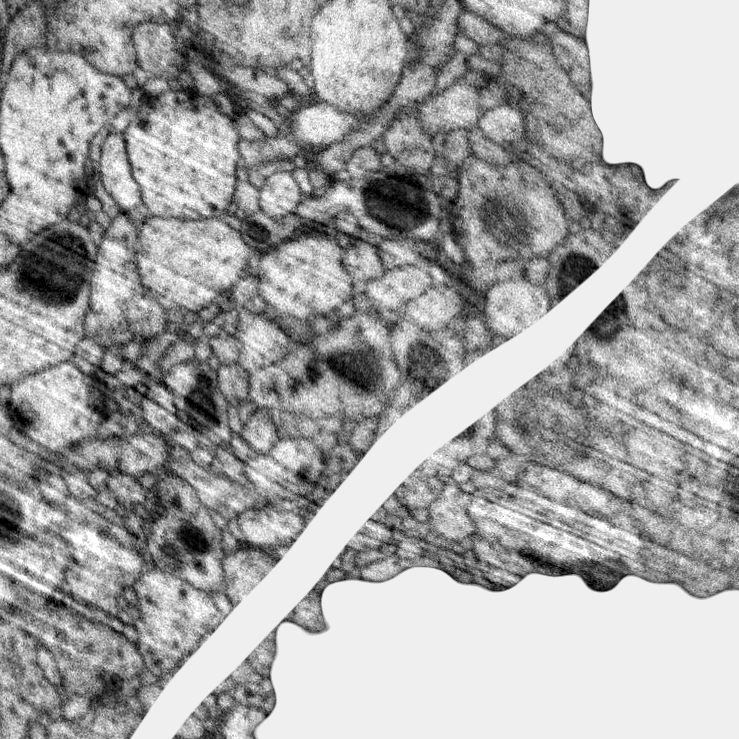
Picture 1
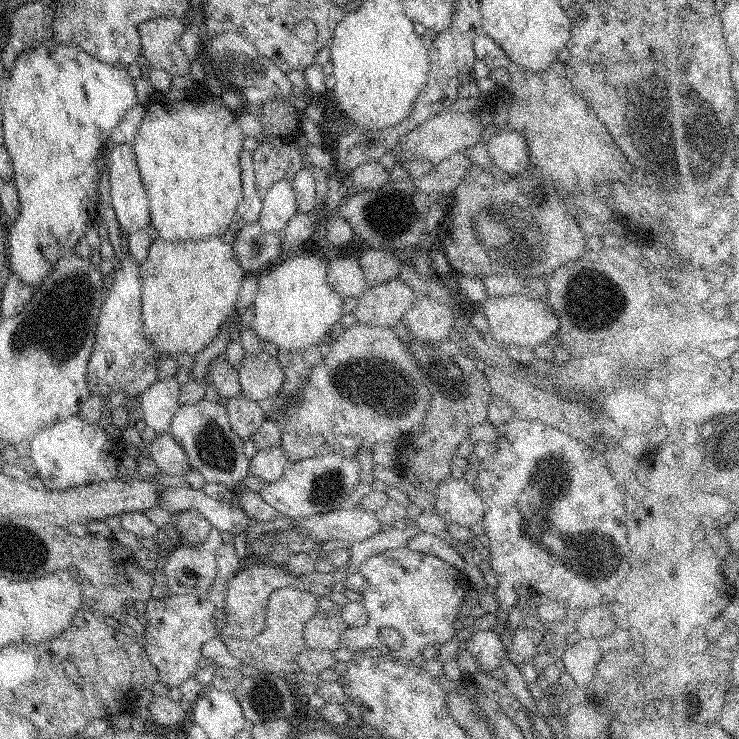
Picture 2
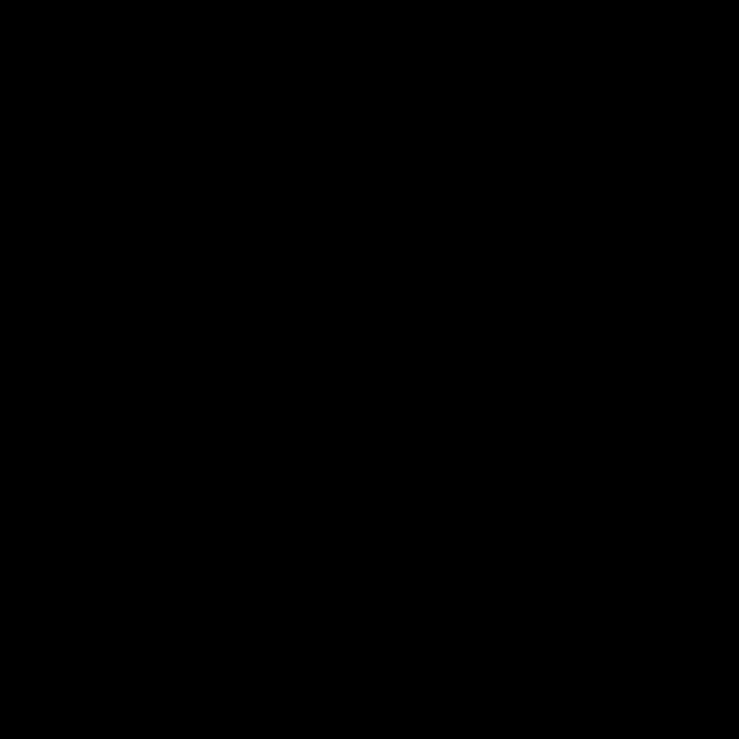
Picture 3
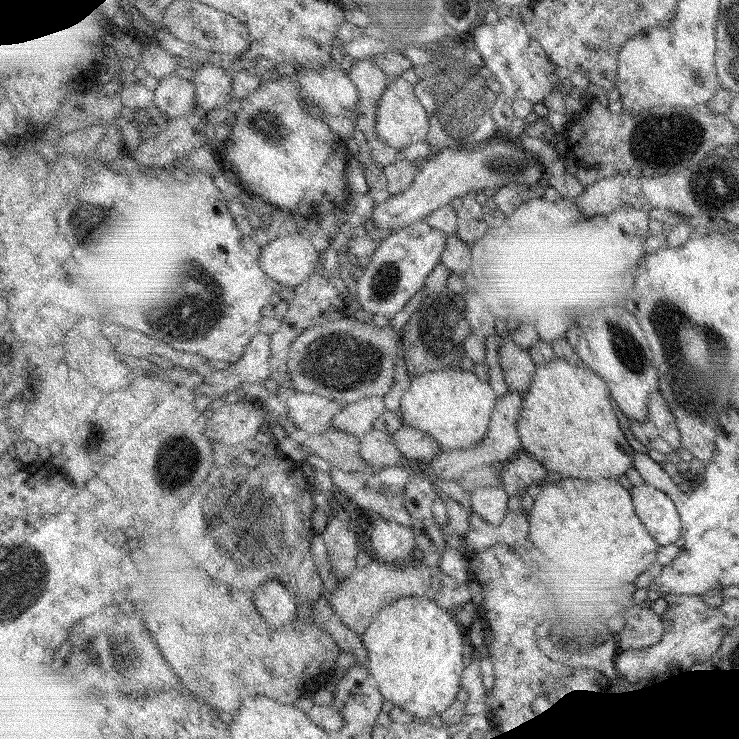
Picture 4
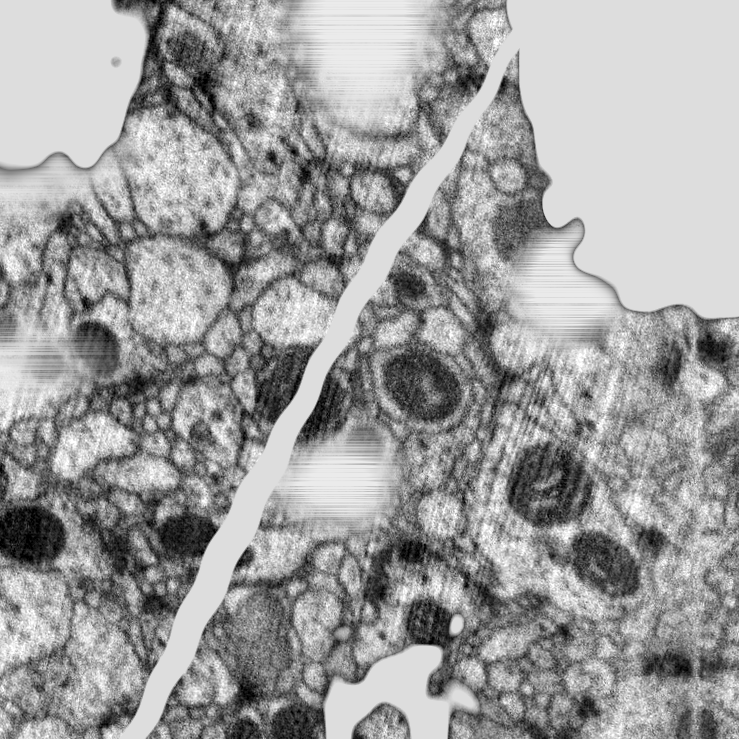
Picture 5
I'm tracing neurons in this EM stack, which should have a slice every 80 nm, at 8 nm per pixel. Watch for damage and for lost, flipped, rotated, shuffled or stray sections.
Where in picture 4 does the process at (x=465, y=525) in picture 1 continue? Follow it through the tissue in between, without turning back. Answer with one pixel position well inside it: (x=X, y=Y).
(x=291, y=261)

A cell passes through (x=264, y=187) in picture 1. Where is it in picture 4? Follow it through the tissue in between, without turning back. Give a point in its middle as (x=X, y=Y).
(x=490, y=503)

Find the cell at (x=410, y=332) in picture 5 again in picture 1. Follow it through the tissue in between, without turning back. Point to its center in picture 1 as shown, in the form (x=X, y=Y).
(x=389, y=291)

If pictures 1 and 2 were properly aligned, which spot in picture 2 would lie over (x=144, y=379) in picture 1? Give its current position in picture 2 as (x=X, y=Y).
(x=153, y=423)

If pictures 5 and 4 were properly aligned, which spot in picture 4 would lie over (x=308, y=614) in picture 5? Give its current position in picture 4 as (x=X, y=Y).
(x=409, y=122)

